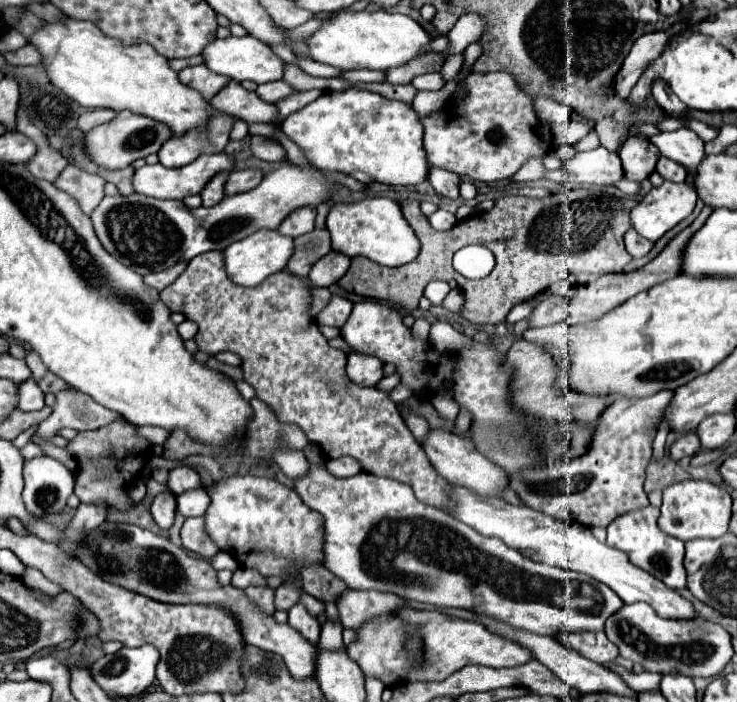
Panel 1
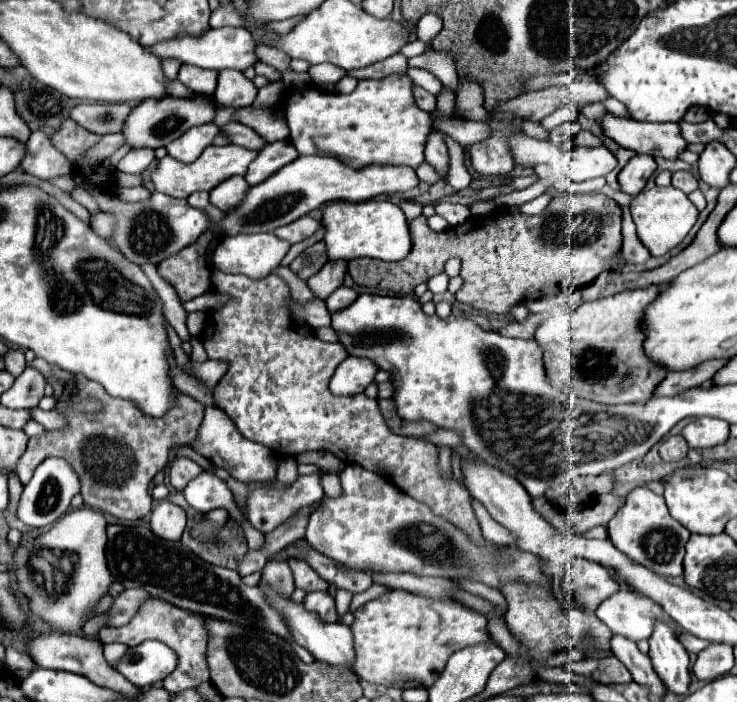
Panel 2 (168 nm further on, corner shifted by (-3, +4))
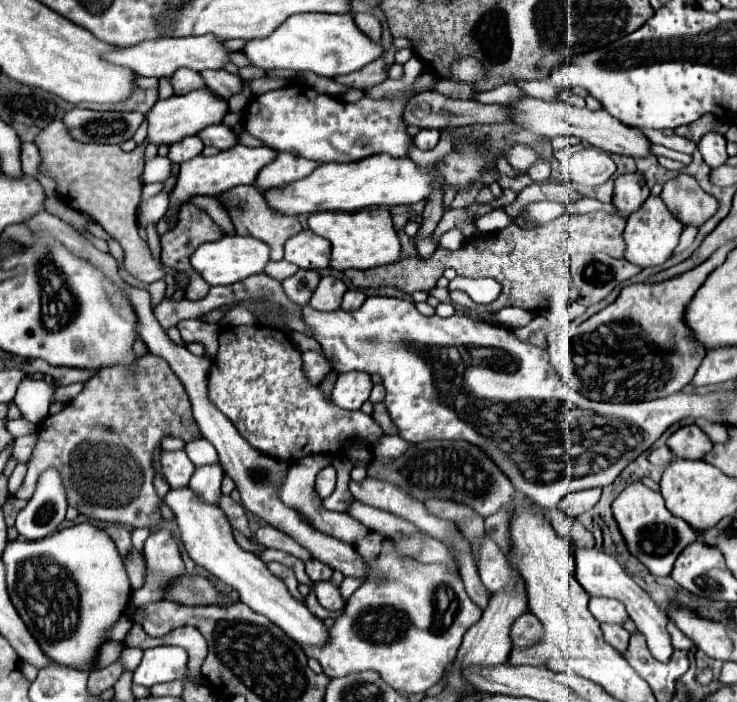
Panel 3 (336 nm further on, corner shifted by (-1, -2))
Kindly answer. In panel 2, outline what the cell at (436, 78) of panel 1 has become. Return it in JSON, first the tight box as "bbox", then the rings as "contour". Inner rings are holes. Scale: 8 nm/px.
{"bbox":[408,69,442,95],"contour":[[[408,69],[408,75],[410,75],[410,79],[412,79],[414,85],[424,87],[424,89],[430,91],[432,95],[438,95],[438,93],[440,93],[442,83],[440,83],[432,73],[428,73],[428,71],[424,71],[424,69]]]}

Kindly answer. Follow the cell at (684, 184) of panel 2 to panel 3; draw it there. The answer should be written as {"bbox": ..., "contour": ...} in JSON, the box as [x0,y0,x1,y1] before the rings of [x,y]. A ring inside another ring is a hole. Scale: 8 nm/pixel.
{"bbox":[660,175,718,227],"contour":[[[680,175],[666,181],[660,199],[686,227],[702,227],[718,211],[718,199],[702,191],[702,187],[690,175]]]}

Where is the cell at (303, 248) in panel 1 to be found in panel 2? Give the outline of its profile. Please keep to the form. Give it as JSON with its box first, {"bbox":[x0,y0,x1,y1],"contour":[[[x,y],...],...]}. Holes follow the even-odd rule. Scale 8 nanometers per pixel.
{"bbox":[290,241,328,279],"contour":[[[318,241],[318,243],[306,247],[306,249],[290,263],[290,269],[292,269],[298,277],[308,279],[308,277],[312,277],[314,273],[318,273],[326,261],[328,261],[326,245],[324,245],[324,241]]]}

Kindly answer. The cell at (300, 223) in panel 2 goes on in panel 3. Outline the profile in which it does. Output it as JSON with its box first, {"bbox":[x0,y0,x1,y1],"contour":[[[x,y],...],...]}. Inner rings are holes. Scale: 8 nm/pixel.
{"bbox":[284,229,330,269],"contour":[[[308,229],[286,241],[284,259],[300,269],[328,269],[330,267],[330,241],[310,233]]]}

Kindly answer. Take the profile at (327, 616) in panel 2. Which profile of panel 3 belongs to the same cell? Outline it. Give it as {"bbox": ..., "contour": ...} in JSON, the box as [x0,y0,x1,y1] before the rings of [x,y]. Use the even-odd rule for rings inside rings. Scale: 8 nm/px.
{"bbox":[314,581,346,611],"contour":[[[318,581],[318,583],[314,583],[314,593],[316,593],[318,603],[324,609],[340,611],[346,605],[344,599],[342,599],[342,595],[340,595],[340,587],[334,585],[332,581]]]}

